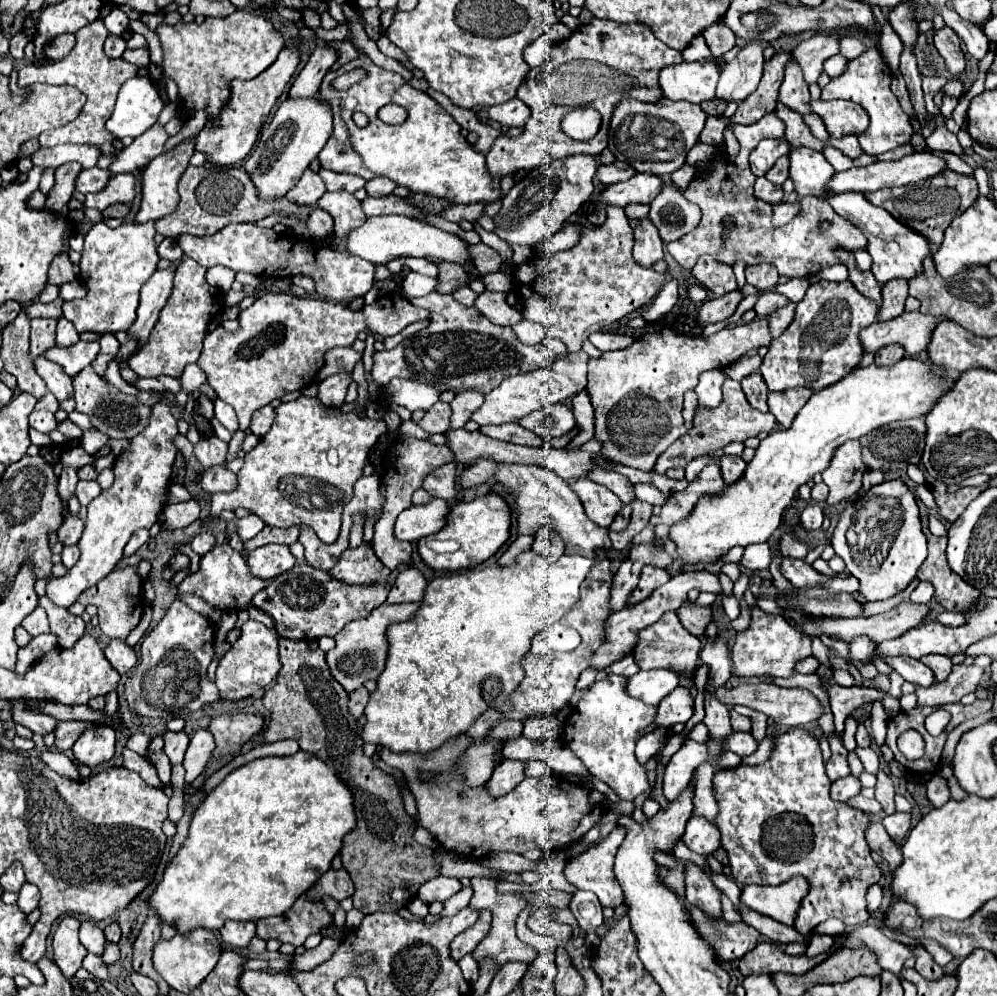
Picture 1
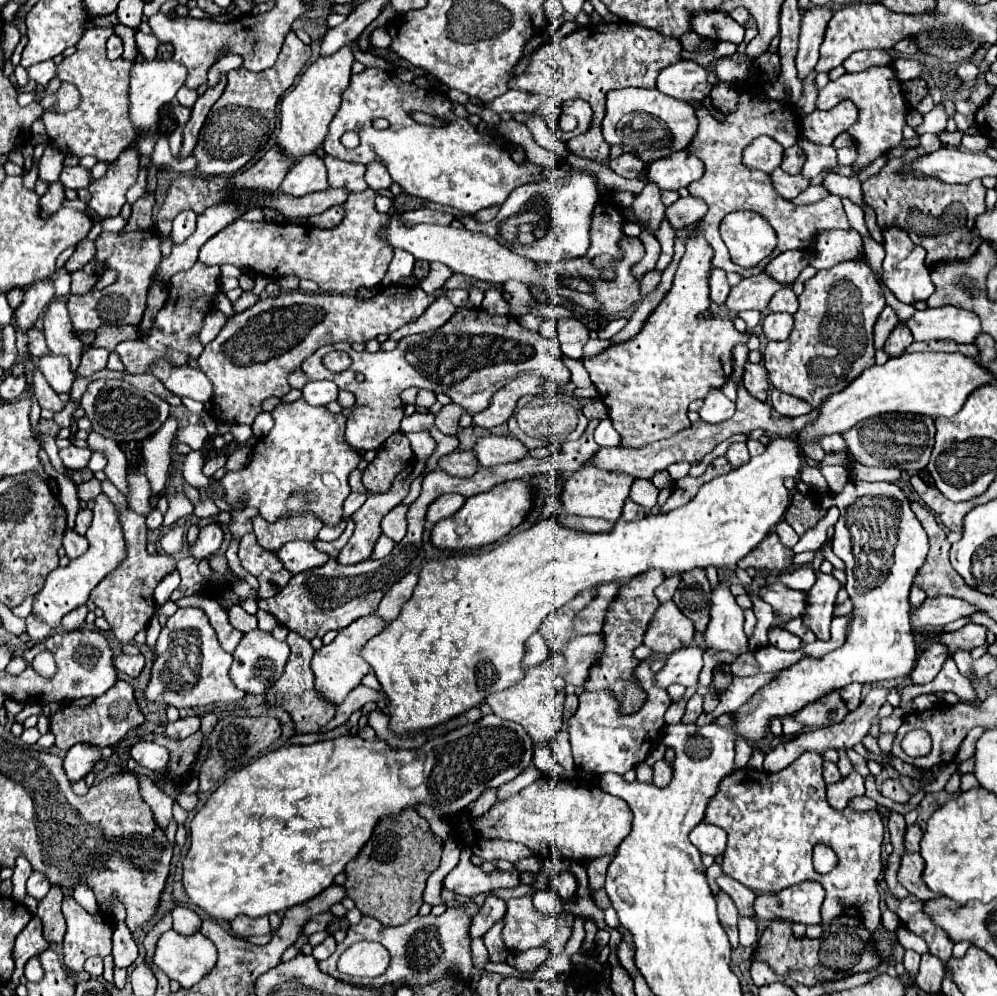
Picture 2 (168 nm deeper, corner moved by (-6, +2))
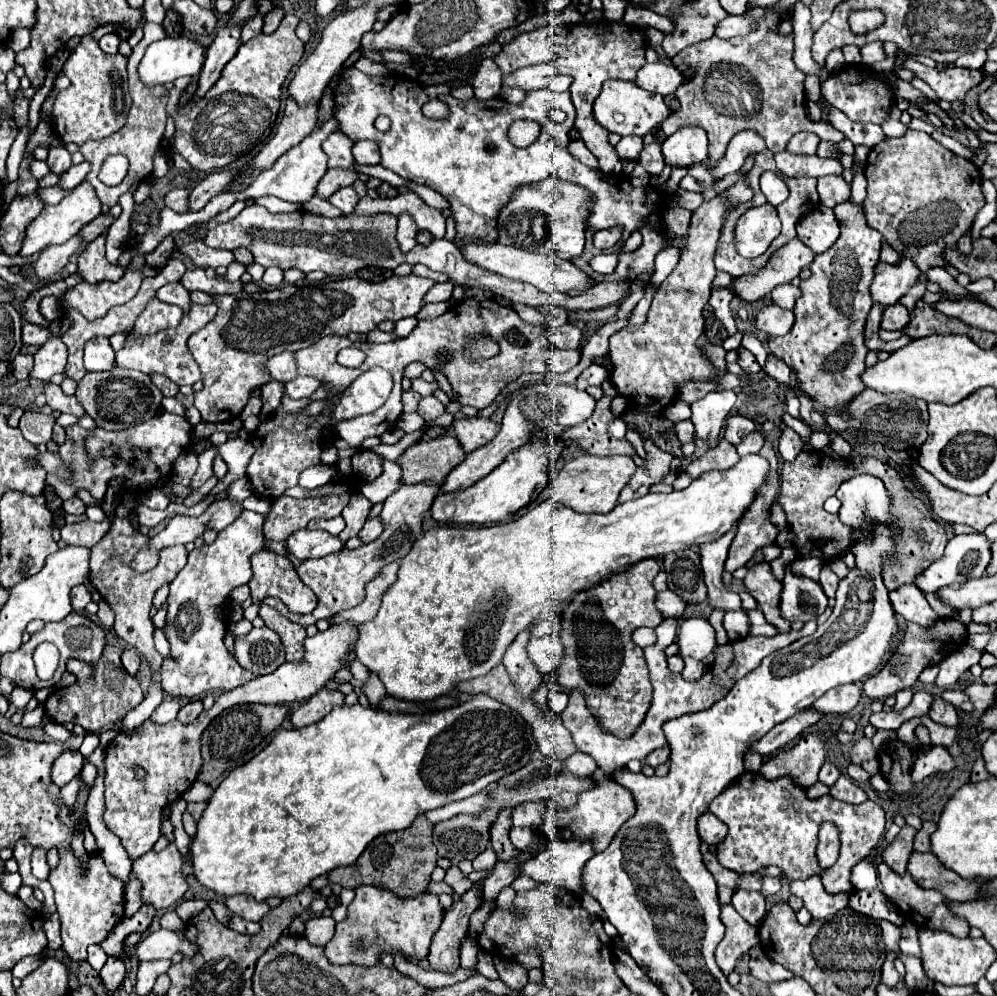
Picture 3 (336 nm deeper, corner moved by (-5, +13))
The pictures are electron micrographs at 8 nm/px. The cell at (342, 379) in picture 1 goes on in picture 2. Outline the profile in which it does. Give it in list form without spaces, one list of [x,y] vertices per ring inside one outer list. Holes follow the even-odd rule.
[[[312,381],[302,389],[302,399],[310,405],[328,405],[338,399],[338,385],[330,381]]]

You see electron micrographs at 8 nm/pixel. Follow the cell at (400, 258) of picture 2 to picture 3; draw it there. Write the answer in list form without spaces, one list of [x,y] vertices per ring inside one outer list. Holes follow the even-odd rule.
[[[401,214],[401,218],[397,218],[397,220],[399,220],[397,222],[397,242],[403,252],[409,252],[417,244],[415,236],[417,236],[419,228],[409,214]]]

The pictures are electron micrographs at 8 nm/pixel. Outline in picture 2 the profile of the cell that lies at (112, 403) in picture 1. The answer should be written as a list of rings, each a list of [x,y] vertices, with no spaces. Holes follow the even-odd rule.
[[[96,379],[82,395],[82,409],[92,421],[92,429],[114,441],[140,441],[152,435],[170,417],[170,405],[160,397],[140,391],[122,379]]]

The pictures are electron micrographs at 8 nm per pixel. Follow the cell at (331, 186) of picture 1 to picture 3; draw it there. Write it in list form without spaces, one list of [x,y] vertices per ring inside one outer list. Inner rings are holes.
[[[333,132],[325,142],[323,142],[323,152],[329,158],[329,168],[355,168],[355,160],[351,154],[351,146],[353,142],[341,134],[341,132]]]

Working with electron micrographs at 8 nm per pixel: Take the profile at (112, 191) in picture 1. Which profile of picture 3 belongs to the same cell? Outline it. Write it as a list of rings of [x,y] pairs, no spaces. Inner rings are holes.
[[[145,22],[145,26],[143,26],[143,38],[141,38],[141,42],[133,48],[133,54],[129,56],[129,66],[127,66],[127,70],[129,70],[129,92],[131,92],[131,98],[133,98],[133,106],[131,106],[127,124],[125,124],[119,132],[115,132],[113,136],[105,138],[105,140],[89,140],[89,144],[83,144],[81,150],[79,150],[79,152],[85,156],[85,160],[91,164],[91,172],[85,176],[85,180],[95,188],[95,192],[97,192],[99,200],[103,202],[103,206],[109,206],[109,208],[115,206],[117,200],[119,200],[119,196],[125,194],[125,192],[133,186],[133,182],[141,182],[141,180],[149,178],[151,172],[153,172],[153,158],[155,158],[155,154],[157,154],[157,150],[159,150],[159,146],[161,146],[163,132],[165,132],[165,122],[167,122],[165,106],[167,106],[169,90],[167,90],[165,86],[153,86],[153,88],[149,88],[149,86],[141,84],[139,76],[137,76],[137,64],[139,64],[139,60],[141,60],[145,48],[147,48],[151,42],[161,40],[161,38],[165,38],[165,36],[167,36],[167,34],[165,34],[165,28],[163,28],[163,26],[153,24],[153,22]],[[111,154],[123,154],[123,156],[129,158],[129,172],[127,172],[125,180],[123,180],[119,186],[105,186],[105,184],[99,182],[99,178],[97,178],[103,160],[105,160],[107,156],[111,156]]]

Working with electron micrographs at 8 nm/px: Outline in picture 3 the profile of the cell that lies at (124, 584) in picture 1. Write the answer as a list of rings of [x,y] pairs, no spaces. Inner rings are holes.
[[[115,518],[111,530],[91,548],[91,574],[89,574],[89,580],[97,588],[97,592],[103,596],[103,600],[113,608],[117,636],[123,638],[127,644],[131,644],[149,662],[149,670],[151,670],[151,684],[147,688],[145,700],[139,706],[135,706],[123,718],[123,728],[121,728],[123,732],[137,730],[165,698],[163,690],[161,690],[161,664],[163,664],[163,658],[159,656],[159,652],[155,650],[155,644],[153,644],[155,626],[151,622],[149,612],[151,612],[151,600],[153,600],[155,592],[161,586],[169,584],[187,562],[185,546],[169,546],[169,548],[161,550],[159,564],[153,570],[149,570],[145,574],[135,574],[131,570],[131,560],[137,554],[137,550],[143,548],[145,544],[147,544],[147,536],[137,534],[137,530],[129,522],[129,518]]]

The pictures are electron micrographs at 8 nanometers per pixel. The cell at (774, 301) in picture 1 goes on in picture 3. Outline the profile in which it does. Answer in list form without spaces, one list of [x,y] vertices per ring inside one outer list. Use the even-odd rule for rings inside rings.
[[[783,284],[783,286],[777,286],[773,292],[771,292],[771,298],[777,306],[781,308],[787,308],[787,310],[793,310],[797,298],[801,296],[801,290],[793,284]]]

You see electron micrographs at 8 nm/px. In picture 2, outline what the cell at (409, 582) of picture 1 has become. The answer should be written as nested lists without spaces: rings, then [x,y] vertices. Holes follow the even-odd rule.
[[[416,573],[404,575],[404,577],[384,595],[384,599],[380,601],[380,605],[378,605],[378,615],[380,615],[382,619],[388,619],[388,623],[390,623],[390,621],[400,613],[402,605],[410,599],[410,595],[412,595],[416,583],[418,583],[418,575],[416,575]]]

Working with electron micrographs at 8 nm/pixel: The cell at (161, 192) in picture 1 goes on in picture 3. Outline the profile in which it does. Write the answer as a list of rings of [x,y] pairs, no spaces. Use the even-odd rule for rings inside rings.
[[[227,24],[221,26],[207,48],[207,58],[203,64],[203,70],[199,74],[199,88],[195,96],[205,96],[205,92],[219,80],[225,64],[235,56],[237,48],[241,46],[241,24]]]

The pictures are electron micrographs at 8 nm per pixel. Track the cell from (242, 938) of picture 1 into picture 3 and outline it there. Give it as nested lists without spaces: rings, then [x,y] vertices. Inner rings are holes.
[[[229,896],[229,898],[225,898],[225,904],[231,912],[235,912],[241,918],[251,920],[251,922],[259,922],[269,912],[267,902],[257,902],[251,896]]]

